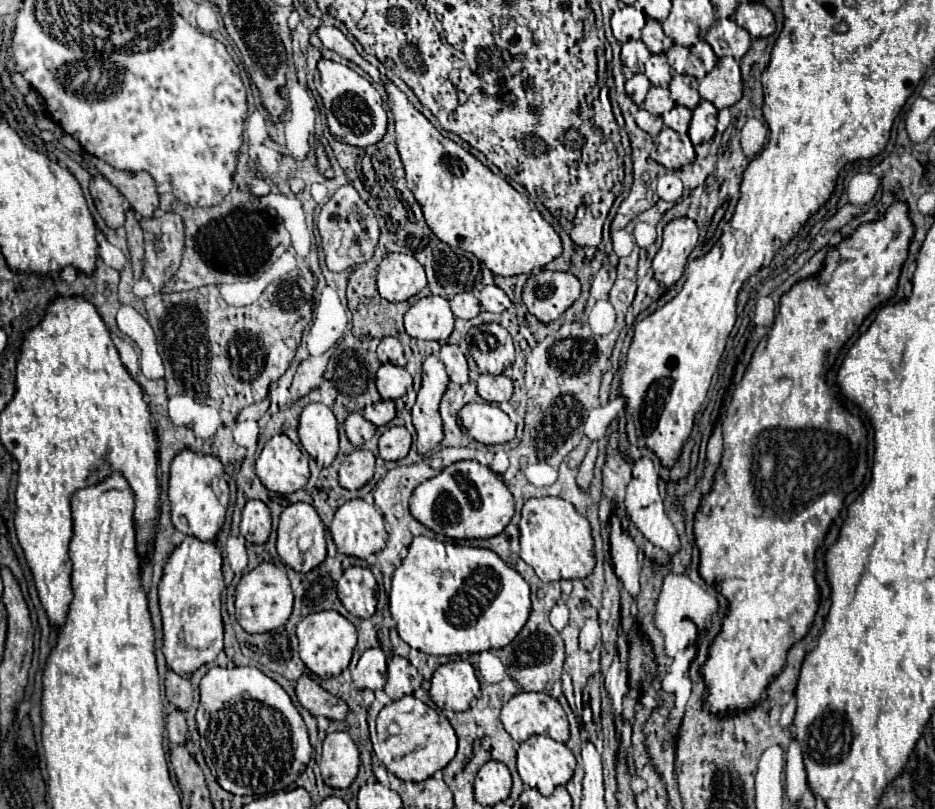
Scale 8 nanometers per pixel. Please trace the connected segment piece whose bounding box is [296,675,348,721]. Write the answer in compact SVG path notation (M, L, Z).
M302 675L296 681L296 697L298 697L300 705L304 709L308 709L314 717L322 715L322 717L328 717L328 719L334 719L334 721L342 721L348 713L348 705L340 697L322 689L308 675Z

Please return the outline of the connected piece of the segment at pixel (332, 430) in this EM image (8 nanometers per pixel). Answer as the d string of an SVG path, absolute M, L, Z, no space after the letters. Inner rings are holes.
M310 403L300 415L298 435L302 447L318 461L328 467L338 453L338 423L330 407L324 403Z

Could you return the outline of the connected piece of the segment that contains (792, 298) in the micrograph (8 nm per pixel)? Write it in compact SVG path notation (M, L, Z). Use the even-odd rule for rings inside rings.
M892 203L892 207L888 207L888 211L880 219L876 219L872 223L862 223L850 237L844 237L834 249L828 251L824 267L818 275L798 281L796 285L792 285L790 291L786 291L782 295L780 309L778 309L778 315L774 319L772 329L764 337L762 347L754 351L752 361L750 361L742 381L736 385L736 391L732 395L732 403L730 403L726 419L722 423L722 431L724 431L724 453L722 453L722 463L720 463L720 475L722 477L716 477L712 493L708 493L702 499L700 513L696 513L696 521L694 521L696 545L700 549L700 575L704 577L704 581L708 585L714 585L730 601L730 613L722 623L722 631L718 633L714 643L710 645L708 661L700 669L706 685L708 685L706 707L710 711L744 709L744 707L750 707L756 701L760 701L766 695L766 685L782 671L782 667L786 663L788 649L808 633L808 629L814 621L814 615L816 615L816 609L818 609L818 603L816 603L818 601L818 585L816 585L816 579L814 579L816 549L824 543L824 537L826 537L828 529L832 527L834 519L840 515L840 509L844 505L844 495L848 491L854 491L856 487L860 487L860 483L864 479L864 473L866 473L866 427L864 427L864 423L858 415L848 413L844 409L844 405L834 397L834 393L824 387L826 385L824 383L826 365L836 361L838 351L834 351L834 349L840 349L858 331L862 321L880 303L886 303L888 299L894 297L902 265L906 263L906 257L908 257L908 247L912 243L912 235L914 235L914 227L912 227L912 221L908 219L908 207L904 207L904 203Z

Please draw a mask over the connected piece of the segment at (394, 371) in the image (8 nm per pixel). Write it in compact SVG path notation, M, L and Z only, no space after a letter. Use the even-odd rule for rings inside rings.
M384 363L376 373L376 387L382 399L398 399L412 385L412 375L404 367L396 367L392 363Z

